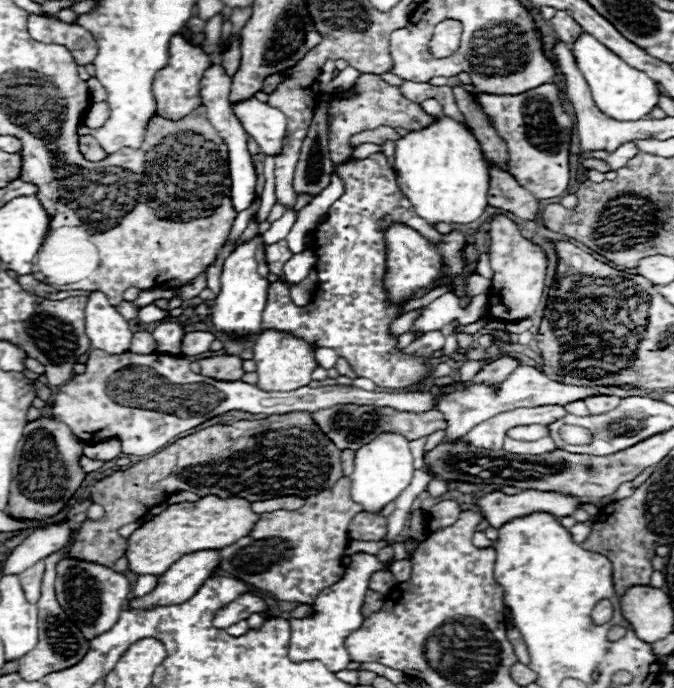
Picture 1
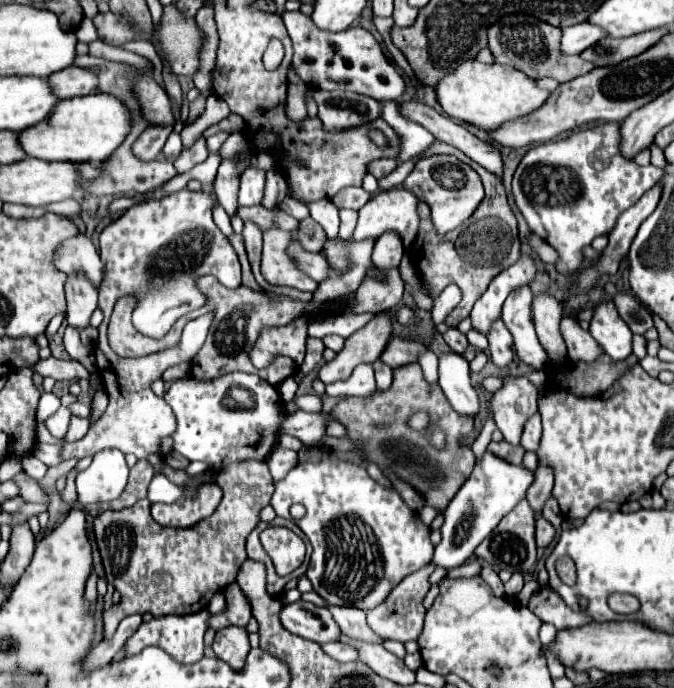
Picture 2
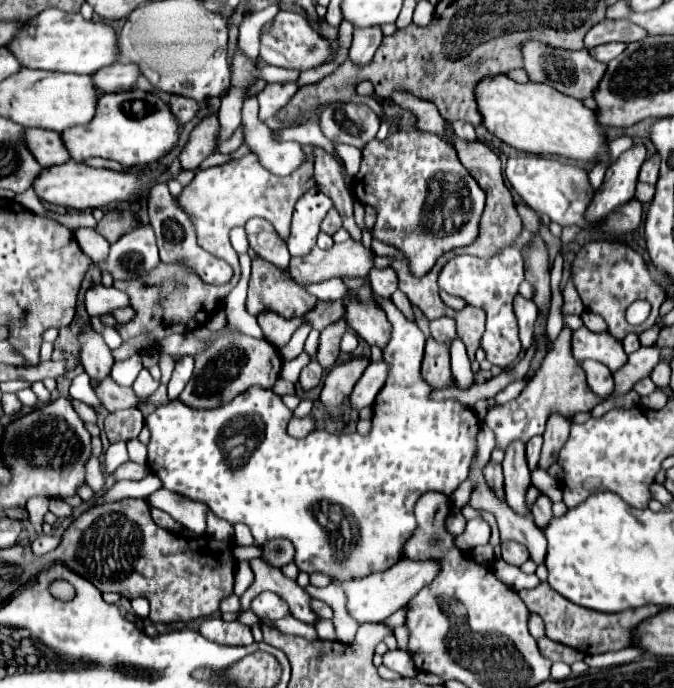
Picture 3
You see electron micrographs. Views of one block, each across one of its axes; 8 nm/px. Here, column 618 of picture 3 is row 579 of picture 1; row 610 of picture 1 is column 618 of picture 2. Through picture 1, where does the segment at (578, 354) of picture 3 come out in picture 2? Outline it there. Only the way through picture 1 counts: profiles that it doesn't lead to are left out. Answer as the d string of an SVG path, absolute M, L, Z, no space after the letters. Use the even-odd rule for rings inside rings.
M612 300L594 306L590 334L612 360L626 360L632 354L632 330L620 318Z

